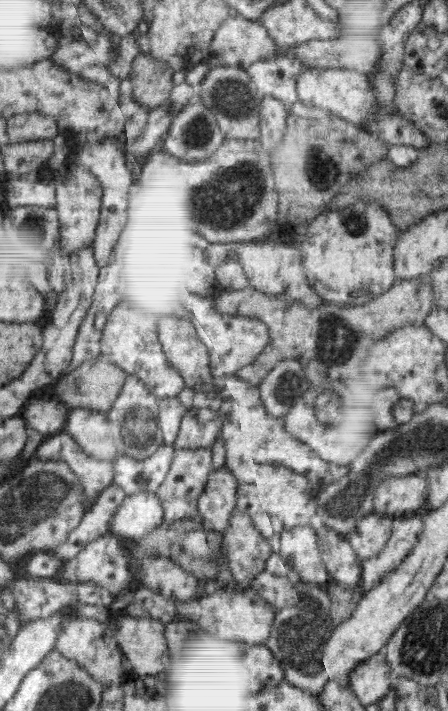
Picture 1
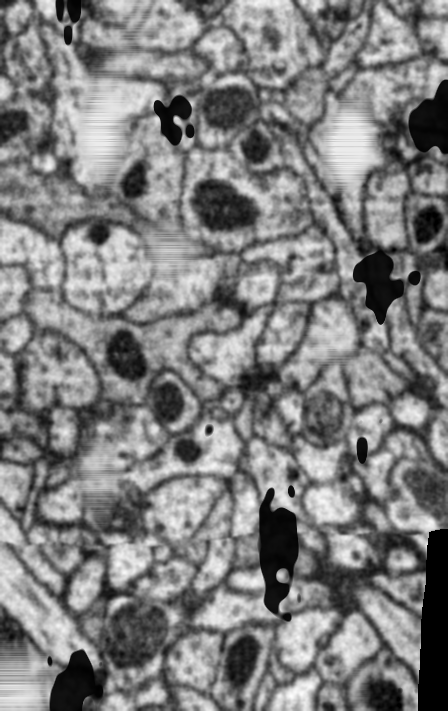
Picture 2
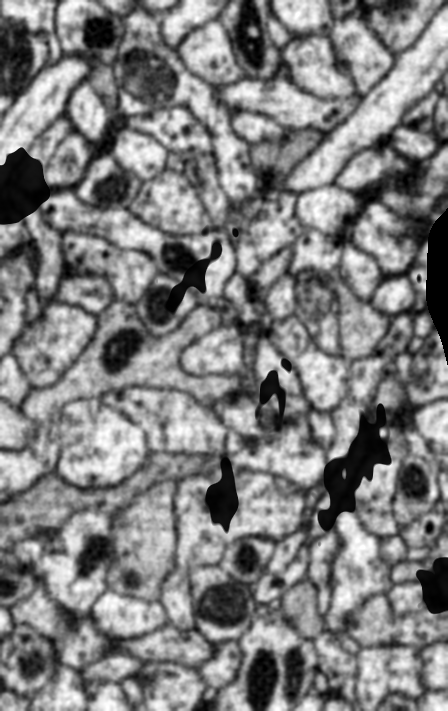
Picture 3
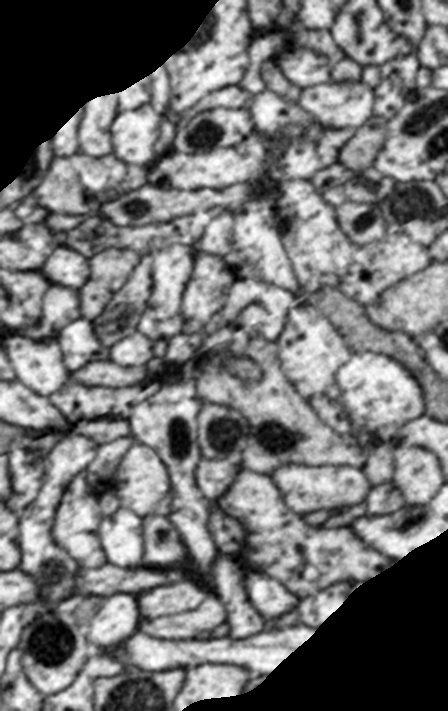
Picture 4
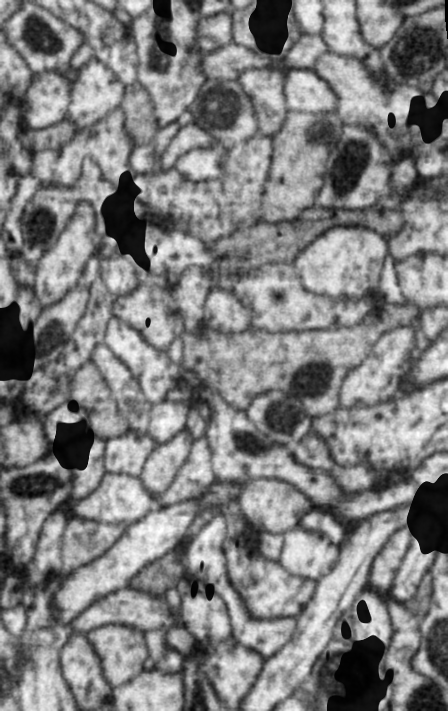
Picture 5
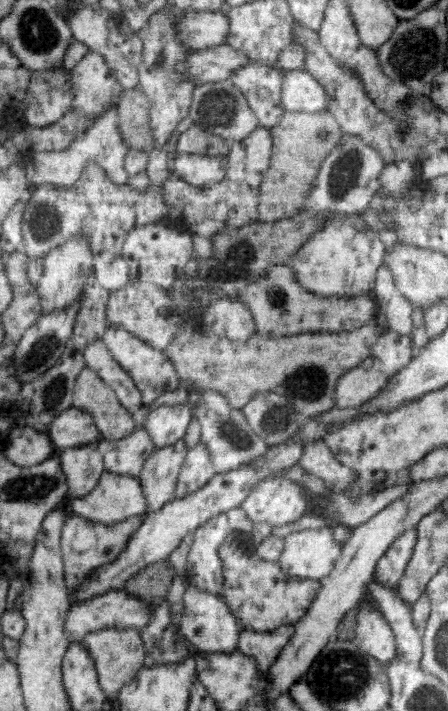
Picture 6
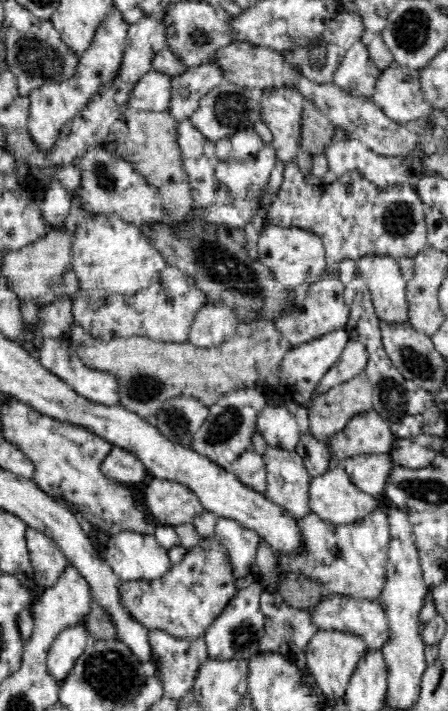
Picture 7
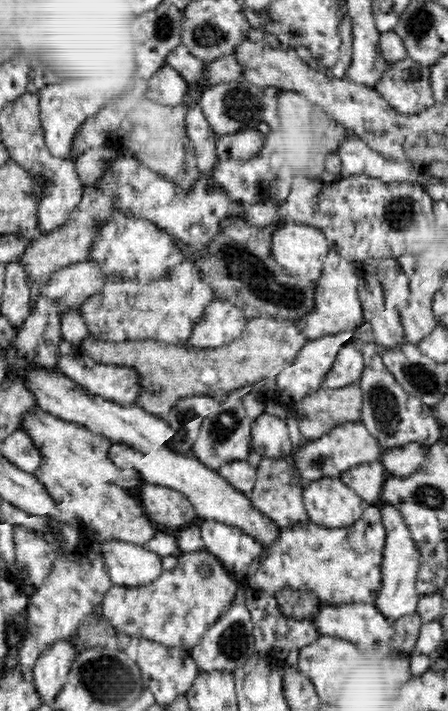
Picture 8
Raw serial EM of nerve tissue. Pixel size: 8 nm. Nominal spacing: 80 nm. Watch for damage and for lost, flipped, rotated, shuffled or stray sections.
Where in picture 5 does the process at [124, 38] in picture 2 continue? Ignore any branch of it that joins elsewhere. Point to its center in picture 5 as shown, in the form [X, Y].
[301, 57]

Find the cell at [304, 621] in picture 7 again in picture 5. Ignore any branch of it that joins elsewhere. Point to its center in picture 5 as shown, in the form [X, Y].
[165, 659]

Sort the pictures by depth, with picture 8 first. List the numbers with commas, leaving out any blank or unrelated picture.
8, 7, 6, 5, 4, 3, 2, 1

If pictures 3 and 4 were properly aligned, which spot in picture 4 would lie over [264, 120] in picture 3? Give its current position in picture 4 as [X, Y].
[19, 461]

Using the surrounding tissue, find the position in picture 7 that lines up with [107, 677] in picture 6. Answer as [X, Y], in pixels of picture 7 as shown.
[340, 677]

